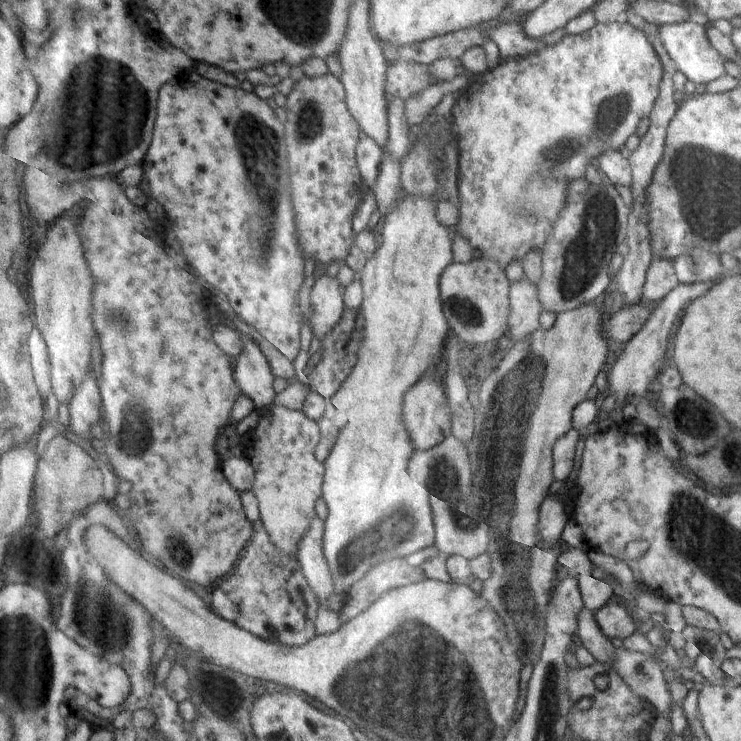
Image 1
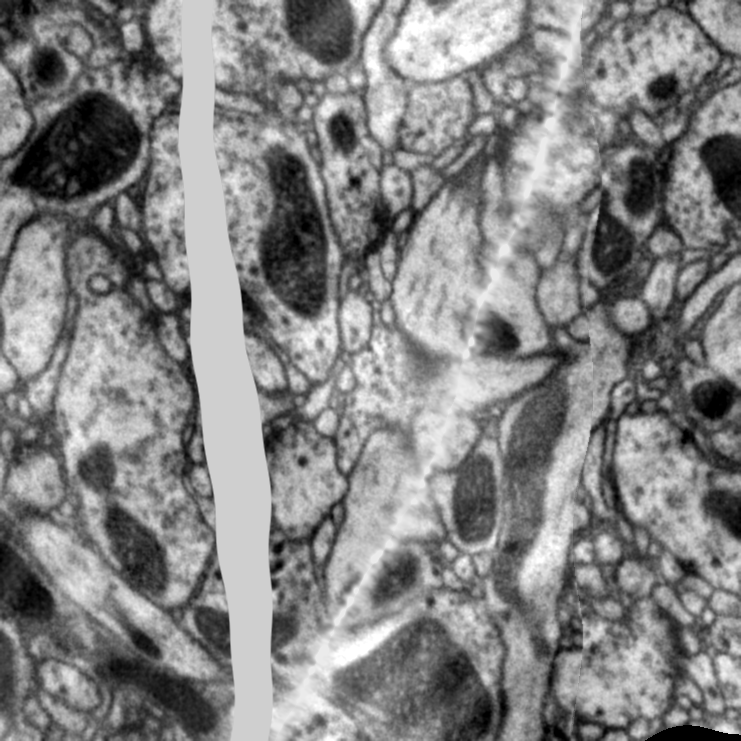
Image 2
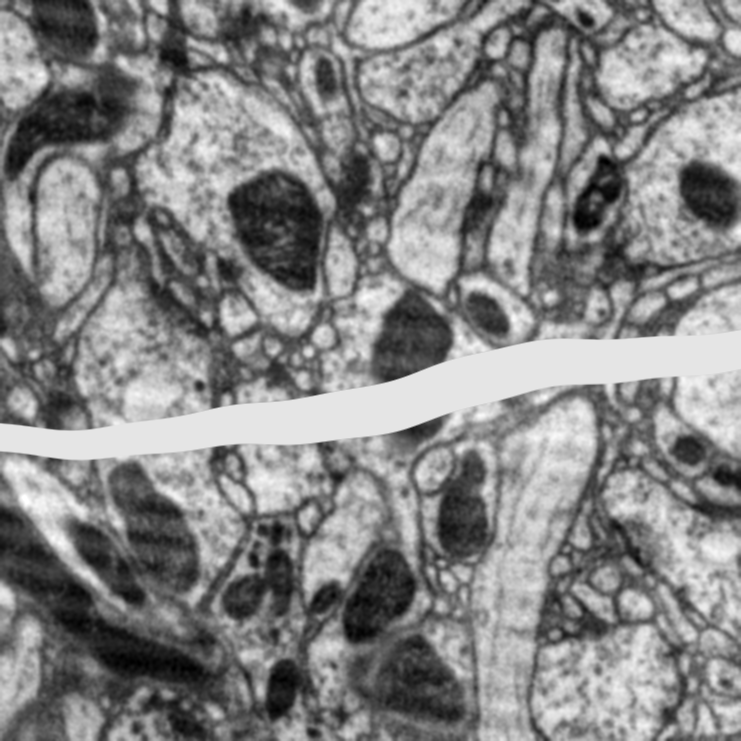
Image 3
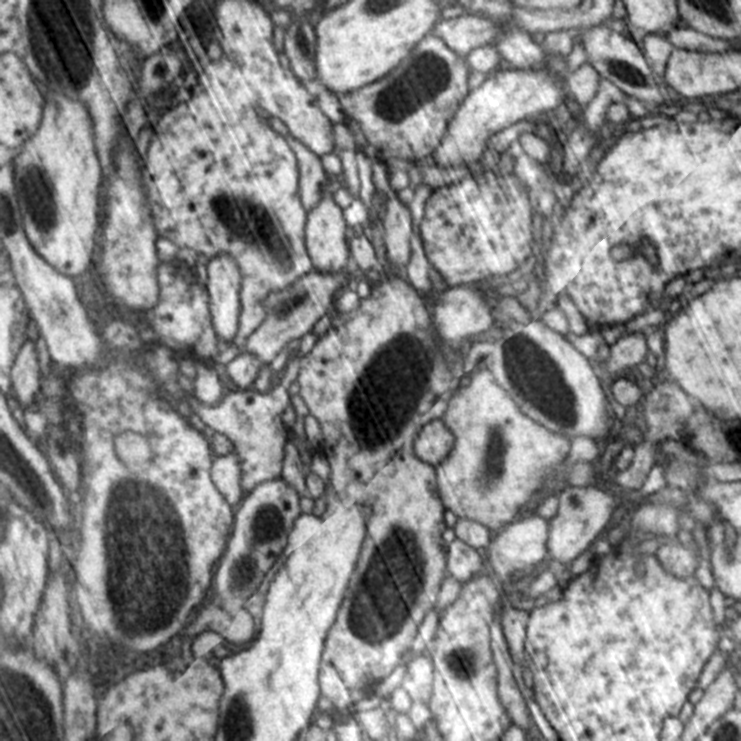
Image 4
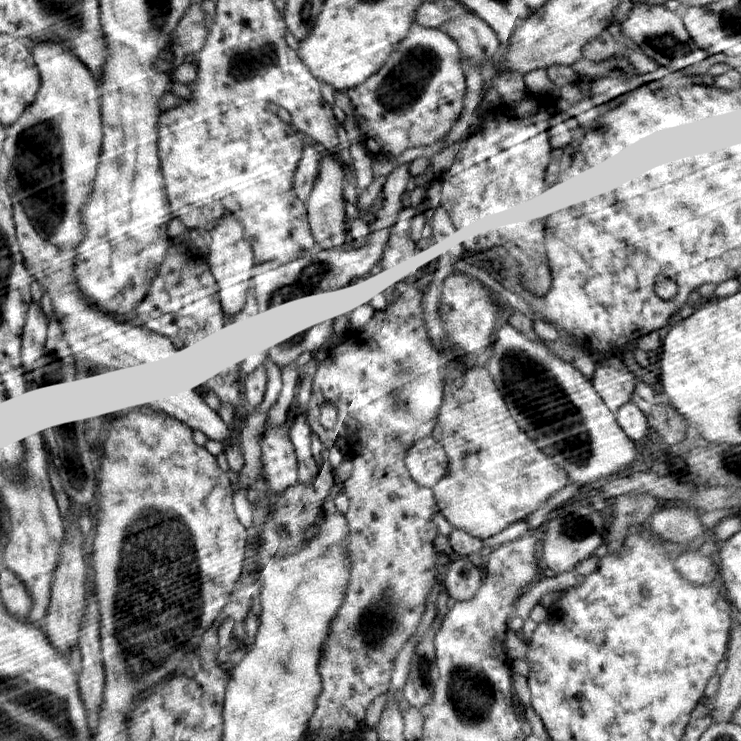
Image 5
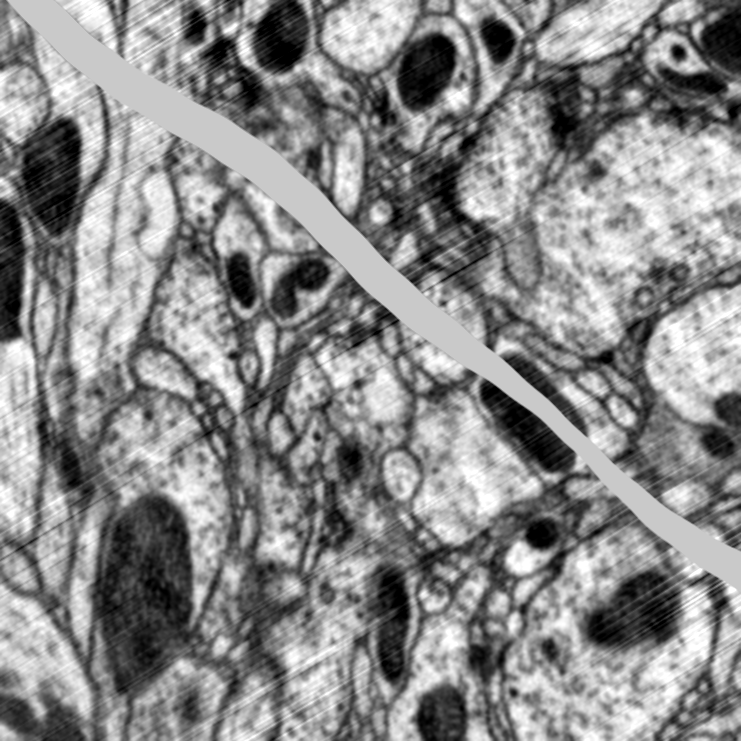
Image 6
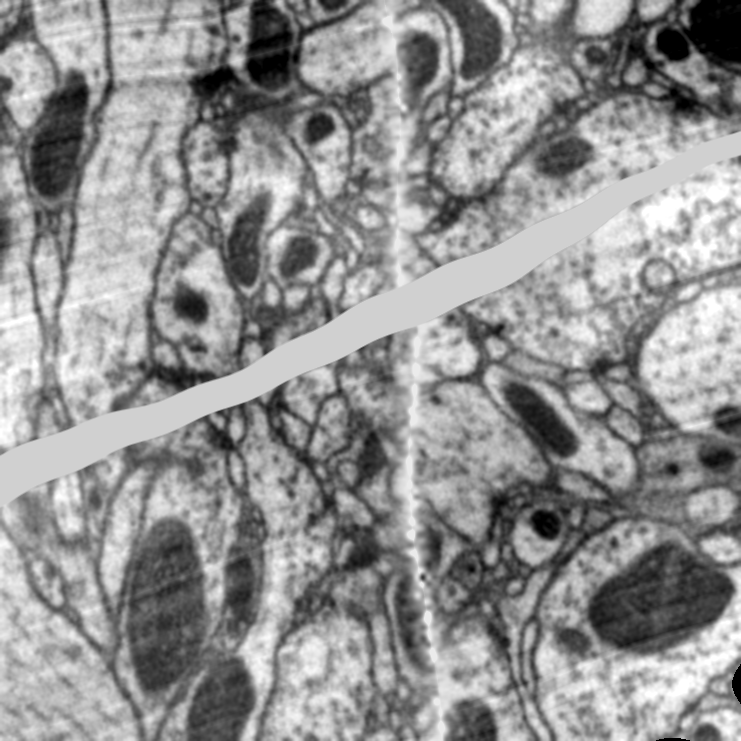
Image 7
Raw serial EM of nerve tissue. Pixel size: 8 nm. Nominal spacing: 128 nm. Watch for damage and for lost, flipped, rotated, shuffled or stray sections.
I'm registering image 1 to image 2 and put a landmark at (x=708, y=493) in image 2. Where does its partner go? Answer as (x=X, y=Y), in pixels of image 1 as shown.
(x=685, y=510)

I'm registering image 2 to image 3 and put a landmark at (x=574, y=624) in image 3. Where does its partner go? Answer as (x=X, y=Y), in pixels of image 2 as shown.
(x=589, y=585)

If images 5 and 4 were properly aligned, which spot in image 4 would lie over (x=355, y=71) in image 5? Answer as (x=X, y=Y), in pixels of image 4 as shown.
(x=353, y=82)

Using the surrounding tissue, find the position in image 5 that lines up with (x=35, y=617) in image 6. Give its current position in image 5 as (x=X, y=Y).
(x=45, y=634)

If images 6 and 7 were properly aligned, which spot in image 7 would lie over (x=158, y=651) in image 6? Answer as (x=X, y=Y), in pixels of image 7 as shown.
(x=181, y=669)

